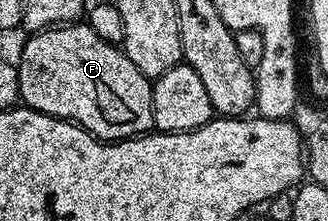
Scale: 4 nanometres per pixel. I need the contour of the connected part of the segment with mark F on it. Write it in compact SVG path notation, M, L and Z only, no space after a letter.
M74 22L72 24L62 24L55 28L46 28L44 32L35 32L28 37L26 45L23 46L22 60L16 66L18 70L18 90L20 92L20 103L26 108L34 108L36 112L42 112L48 116L54 116L57 120L68 120L84 128L86 132L97 137L98 140L112 142L115 140L127 140L134 136L148 133L153 128L153 86L150 77L144 76L127 58L127 54L116 44L103 42L95 30L89 28L88 23Z

